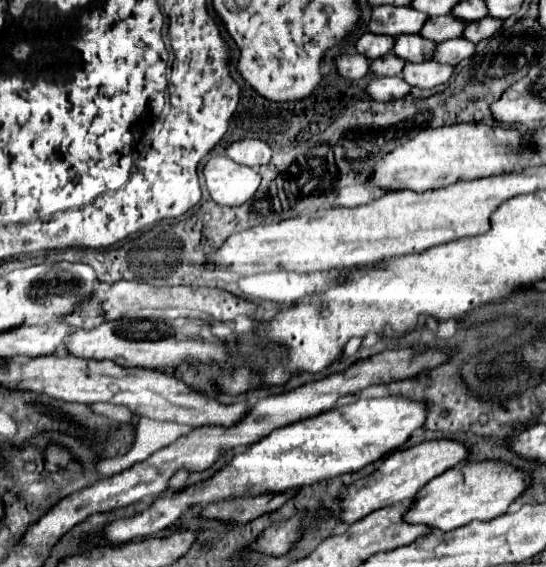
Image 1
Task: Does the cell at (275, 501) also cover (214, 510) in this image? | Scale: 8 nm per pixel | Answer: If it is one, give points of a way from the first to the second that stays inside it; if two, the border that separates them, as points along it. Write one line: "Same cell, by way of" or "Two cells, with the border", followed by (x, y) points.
Same cell, by way of (266, 508), (216, 509)

